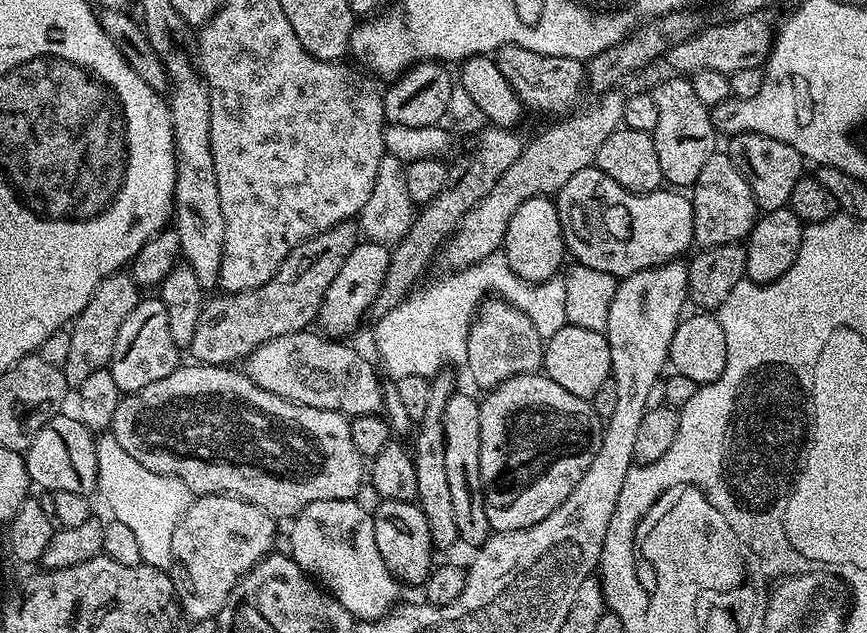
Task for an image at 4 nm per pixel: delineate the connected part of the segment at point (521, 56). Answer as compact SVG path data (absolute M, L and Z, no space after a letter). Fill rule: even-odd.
M503 44L502 47L496 49L494 59L502 78L510 82L510 86L516 92L516 97L520 99L525 109L537 108L540 112L564 114L575 109L580 95L586 92L585 65L574 58L538 54L534 50L526 50L513 44Z

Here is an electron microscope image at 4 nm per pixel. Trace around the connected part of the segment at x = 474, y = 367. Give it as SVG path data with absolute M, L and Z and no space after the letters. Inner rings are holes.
M488 298L477 309L476 319L468 331L464 364L478 387L491 390L512 377L537 373L543 367L545 343L524 311L506 300Z

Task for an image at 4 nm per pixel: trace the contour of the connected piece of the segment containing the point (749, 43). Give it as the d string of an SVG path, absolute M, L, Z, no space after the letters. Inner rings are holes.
M767 15L741 16L729 19L729 24L716 24L713 28L697 31L686 42L675 44L666 53L669 73L685 78L693 72L723 72L731 74L738 70L760 68L772 52L774 24L767 20Z

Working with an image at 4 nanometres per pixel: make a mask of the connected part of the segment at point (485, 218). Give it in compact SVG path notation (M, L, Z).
M620 90L605 92L599 97L600 108L592 108L589 112L577 111L572 114L577 116L557 119L560 120L557 124L550 125L533 140L529 139L522 154L518 154L514 166L502 174L494 190L490 190L490 194L486 194L480 204L475 204L465 214L459 228L444 245L442 257L448 270L468 268L492 252L501 251L506 238L506 226L510 226L510 218L514 218L514 210L518 210L522 202L535 196L555 197L562 186L566 186L566 182L578 174L578 170L593 167L602 142L606 142L606 138L610 138L610 134L623 125L625 99L625 93L620 93Z

